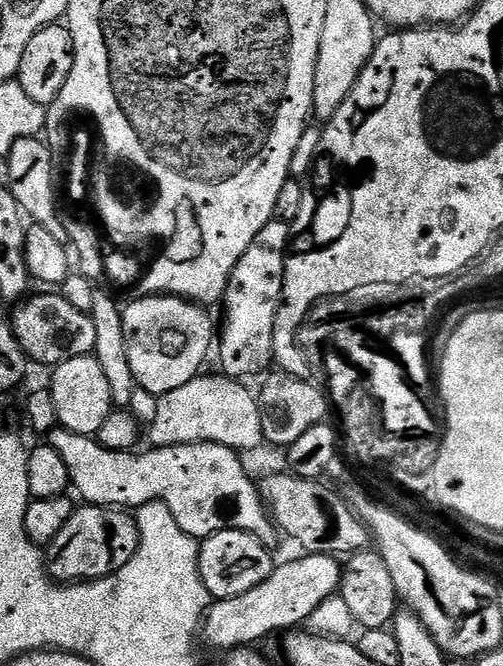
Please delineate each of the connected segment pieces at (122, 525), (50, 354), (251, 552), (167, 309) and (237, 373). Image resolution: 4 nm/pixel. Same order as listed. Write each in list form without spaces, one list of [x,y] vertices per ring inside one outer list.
[[[80,506],[46,548],[48,575],[58,584],[79,584],[113,576],[140,548],[140,526],[135,515],[118,508]]]
[[[29,295],[11,313],[11,318],[14,334],[33,365],[55,366],[70,362],[70,358],[82,358],[94,353],[94,322],[91,315],[74,310],[74,306],[70,306],[62,295]]]
[[[222,530],[207,537],[200,544],[200,577],[209,597],[213,601],[234,598],[266,582],[274,567],[274,559],[268,552],[271,552],[269,545],[242,530]]]
[[[161,294],[146,296],[129,303],[123,309],[124,329],[126,330],[126,358],[130,358],[130,370],[134,370],[134,378],[141,389],[144,388],[152,398],[164,396],[170,390],[178,390],[178,386],[186,386],[194,377],[201,375],[204,359],[208,351],[214,348],[214,328],[212,320],[205,309],[192,303],[187,298]]]
[[[273,218],[269,224],[262,226],[262,230],[258,230],[258,238],[250,242],[246,254],[242,254],[238,266],[234,266],[230,274],[222,301],[224,329],[218,332],[220,364],[224,367],[221,369],[230,380],[248,382],[251,376],[263,377],[273,367],[276,359],[274,322],[280,309],[284,289],[284,262],[289,251],[289,225]]]

